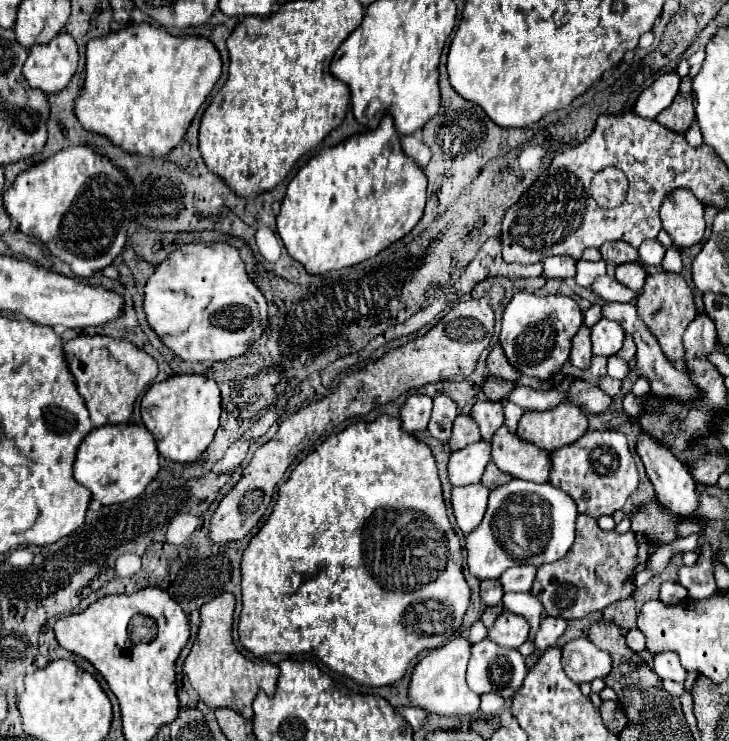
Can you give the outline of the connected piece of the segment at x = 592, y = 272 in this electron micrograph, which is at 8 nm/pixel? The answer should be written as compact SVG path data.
M580 260L578 262L578 272L576 272L576 278L574 282L582 288L590 288L590 284L594 284L596 278L604 276L606 274L606 264L600 260L600 262L586 262L586 260Z

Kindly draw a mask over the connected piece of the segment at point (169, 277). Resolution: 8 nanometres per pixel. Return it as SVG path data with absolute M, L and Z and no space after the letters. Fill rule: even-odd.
M186 244L160 262L148 278L144 286L144 312L160 342L178 358L186 362L216 362L246 352L248 344L252 344L262 334L262 328L266 328L268 306L262 292L258 292L256 284L248 278L238 250L228 244Z

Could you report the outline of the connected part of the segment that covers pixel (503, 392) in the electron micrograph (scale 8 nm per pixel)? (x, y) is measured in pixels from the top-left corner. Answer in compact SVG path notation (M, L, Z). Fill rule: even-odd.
M490 376L484 386L482 386L486 398L490 400L504 400L510 396L510 392L514 390L514 382L510 380L502 380L502 378L496 378L496 376Z

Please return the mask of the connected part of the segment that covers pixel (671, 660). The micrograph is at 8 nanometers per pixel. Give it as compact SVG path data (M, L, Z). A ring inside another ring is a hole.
M656 652L654 654L654 672L664 680L674 680L684 684L686 670L680 664L680 658L676 652Z

